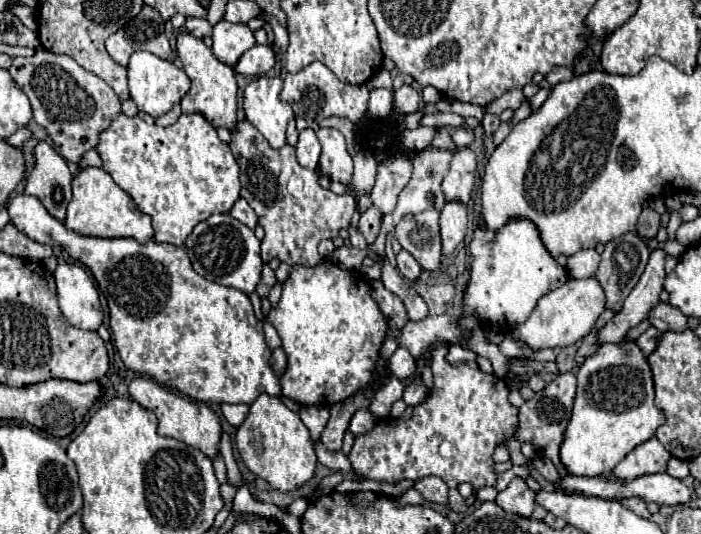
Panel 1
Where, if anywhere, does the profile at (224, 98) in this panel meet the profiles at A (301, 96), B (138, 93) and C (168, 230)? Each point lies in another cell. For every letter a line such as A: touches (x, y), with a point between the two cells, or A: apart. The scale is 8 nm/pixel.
A: apart
B: touches (189, 86)
C: touches (203, 117)

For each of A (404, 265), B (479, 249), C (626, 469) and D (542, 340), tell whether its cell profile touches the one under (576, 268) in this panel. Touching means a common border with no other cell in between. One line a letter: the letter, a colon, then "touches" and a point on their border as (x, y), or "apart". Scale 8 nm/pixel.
A: apart
B: touches (568, 271)
C: apart
D: touches (582, 278)

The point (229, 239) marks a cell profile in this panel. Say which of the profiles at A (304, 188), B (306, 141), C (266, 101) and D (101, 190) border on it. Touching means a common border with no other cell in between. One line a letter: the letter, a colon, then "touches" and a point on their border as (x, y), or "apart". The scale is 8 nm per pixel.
A: touches (260, 252)
B: apart
C: apart
D: apart

